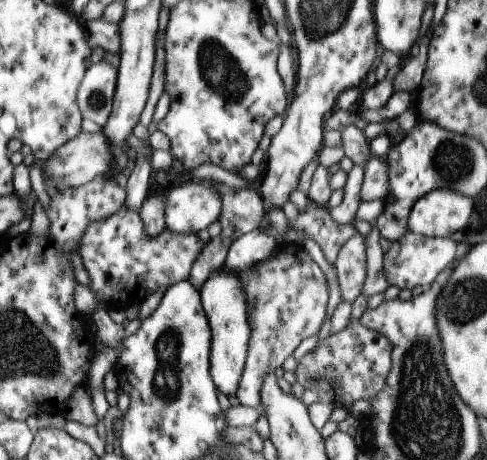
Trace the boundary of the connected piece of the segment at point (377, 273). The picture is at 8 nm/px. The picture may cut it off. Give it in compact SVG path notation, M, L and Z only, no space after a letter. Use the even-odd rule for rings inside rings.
M371 222L370 232L363 238L365 245L365 278L360 294L368 300L371 296L383 293L389 286L382 272L382 258L384 254L378 244L379 232Z

